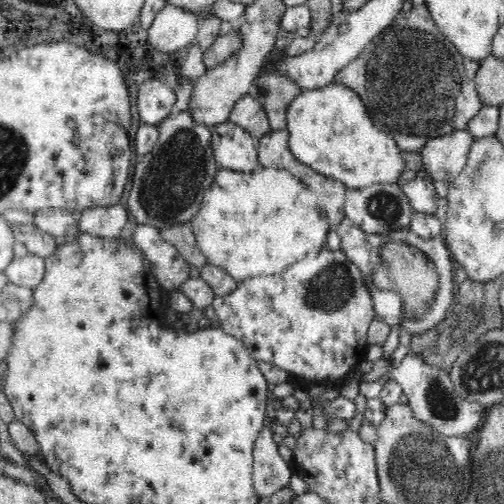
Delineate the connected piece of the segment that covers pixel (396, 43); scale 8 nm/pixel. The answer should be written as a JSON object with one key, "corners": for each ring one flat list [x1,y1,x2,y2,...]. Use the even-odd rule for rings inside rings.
{"corners":[[425,5,413,6,407,12,400,11,350,64,338,72,335,82,360,95,374,124,394,138,401,151,419,152,429,139,465,130,468,121,478,114,483,106,474,82,479,66,479,61,464,58,437,29]]}

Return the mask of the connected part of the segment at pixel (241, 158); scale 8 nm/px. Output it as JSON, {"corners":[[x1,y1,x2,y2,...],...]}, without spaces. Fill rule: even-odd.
{"corners":[[228,120,214,125,211,143,219,169,247,172,258,166,258,140,239,125]]}

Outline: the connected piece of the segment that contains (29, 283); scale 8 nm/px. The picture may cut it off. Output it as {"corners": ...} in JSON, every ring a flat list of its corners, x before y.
{"corners":[[28,252,24,257,10,261,4,273,16,286,36,288,44,278,45,259]]}

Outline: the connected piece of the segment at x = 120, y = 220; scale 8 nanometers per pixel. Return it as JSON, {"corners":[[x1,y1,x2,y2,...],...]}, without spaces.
{"corners":[[120,203,109,207,92,207,78,213,78,228,98,238,114,238,128,222,127,209]]}

